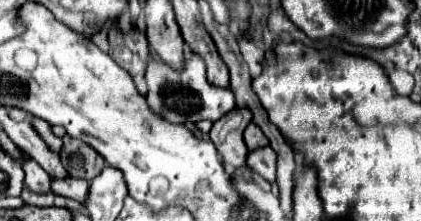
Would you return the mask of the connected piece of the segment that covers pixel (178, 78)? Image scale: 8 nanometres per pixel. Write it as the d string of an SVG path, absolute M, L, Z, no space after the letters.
M151 53L149 65L147 65L147 105L151 105L151 111L165 121L185 125L185 123L195 123L201 119L217 121L223 115L229 113L229 109L235 109L235 95L229 89L219 89L213 87L207 81L207 69L205 61L199 59L197 53L187 53L183 69L171 69L171 65L163 65L155 53Z

